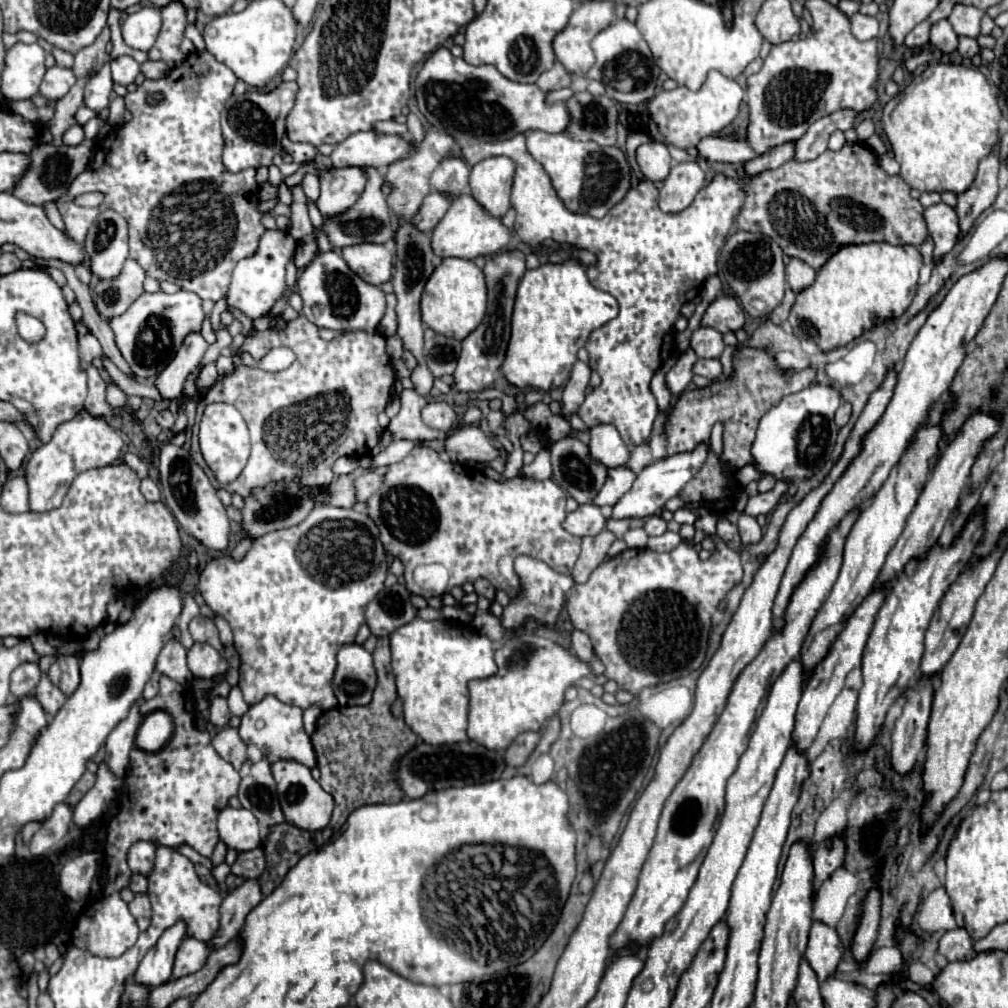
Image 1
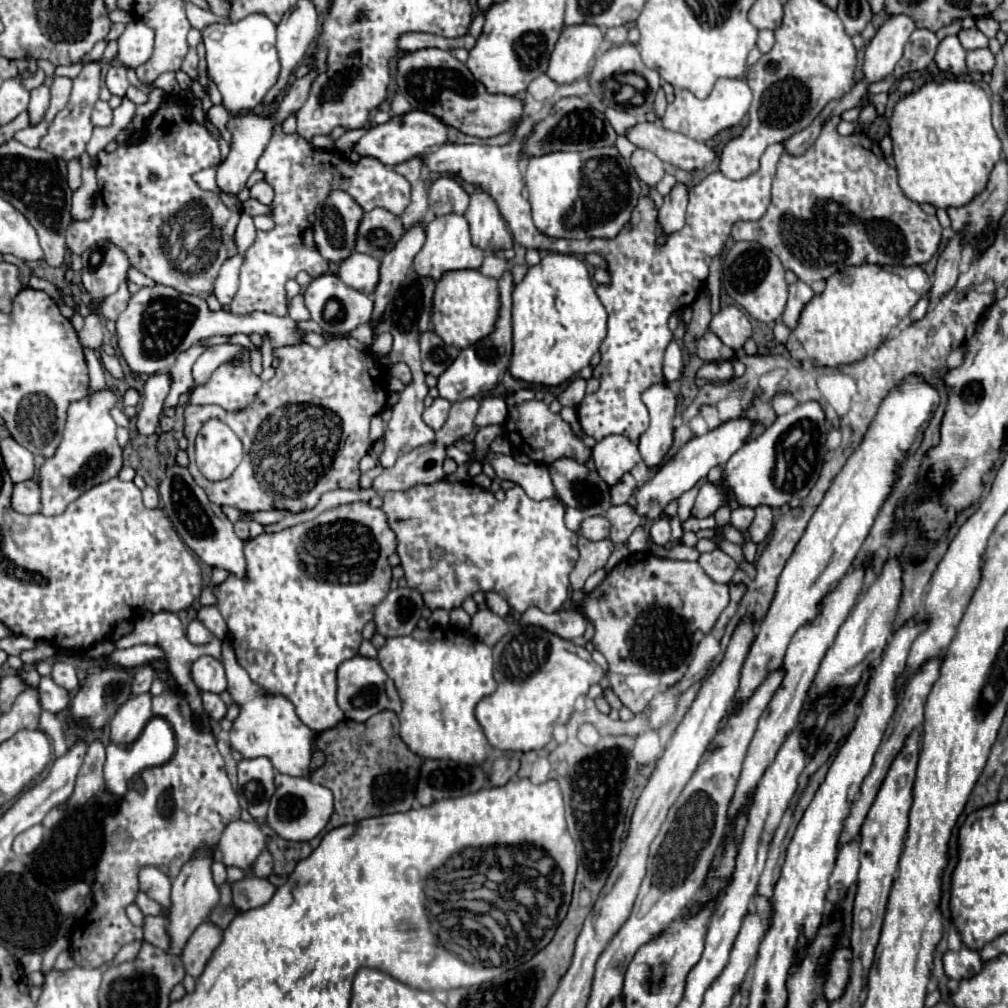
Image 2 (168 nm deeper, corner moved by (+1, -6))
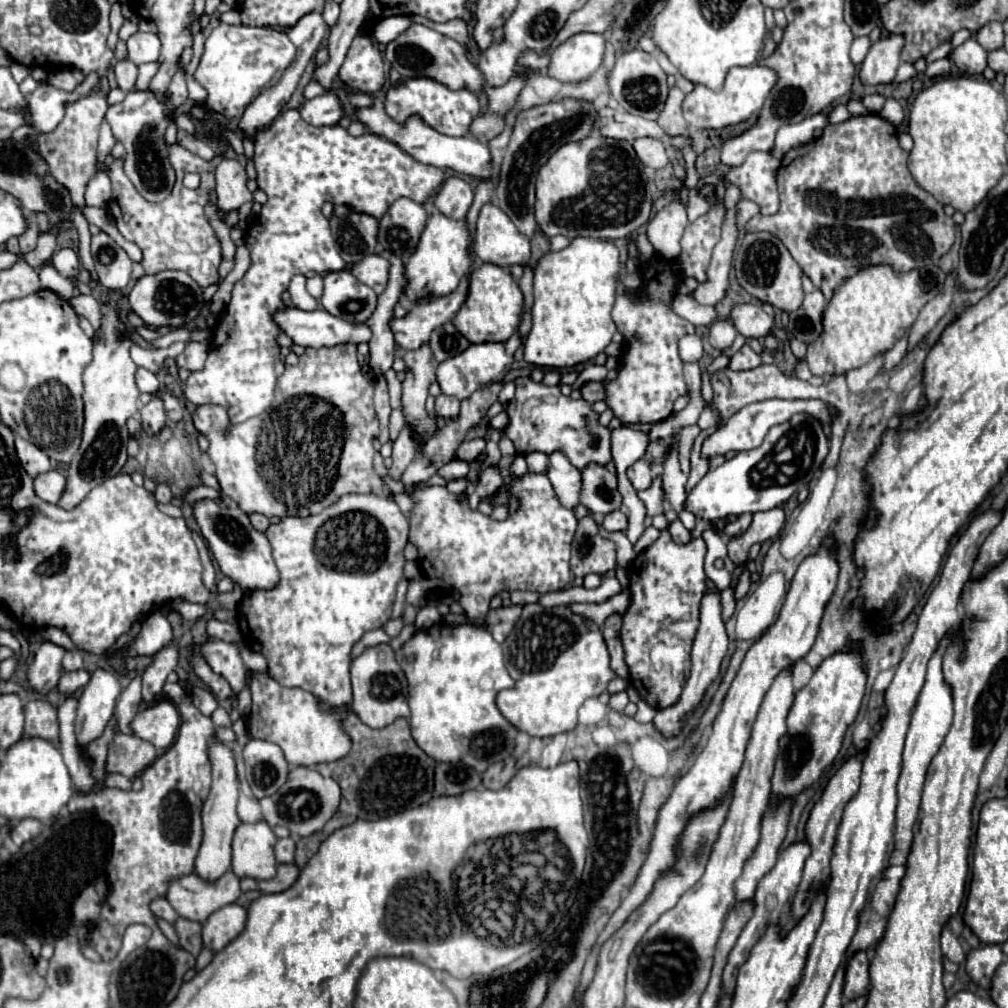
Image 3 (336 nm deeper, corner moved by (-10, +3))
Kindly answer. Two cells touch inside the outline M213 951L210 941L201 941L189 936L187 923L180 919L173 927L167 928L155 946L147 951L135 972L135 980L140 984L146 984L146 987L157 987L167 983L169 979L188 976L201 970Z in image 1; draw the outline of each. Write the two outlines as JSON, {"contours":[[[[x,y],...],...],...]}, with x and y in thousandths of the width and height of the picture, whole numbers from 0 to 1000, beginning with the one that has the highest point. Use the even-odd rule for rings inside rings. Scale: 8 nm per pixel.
{"contours":[[[[182,912],[166,921],[154,938],[146,943],[134,964],[135,974],[145,979],[156,979],[171,971],[171,962],[176,942],[187,929],[187,919]]],[[[187,928],[176,942],[171,969],[181,970],[181,968],[187,968],[187,966],[199,962],[211,943],[212,940],[208,938],[208,934],[195,933]]]]}

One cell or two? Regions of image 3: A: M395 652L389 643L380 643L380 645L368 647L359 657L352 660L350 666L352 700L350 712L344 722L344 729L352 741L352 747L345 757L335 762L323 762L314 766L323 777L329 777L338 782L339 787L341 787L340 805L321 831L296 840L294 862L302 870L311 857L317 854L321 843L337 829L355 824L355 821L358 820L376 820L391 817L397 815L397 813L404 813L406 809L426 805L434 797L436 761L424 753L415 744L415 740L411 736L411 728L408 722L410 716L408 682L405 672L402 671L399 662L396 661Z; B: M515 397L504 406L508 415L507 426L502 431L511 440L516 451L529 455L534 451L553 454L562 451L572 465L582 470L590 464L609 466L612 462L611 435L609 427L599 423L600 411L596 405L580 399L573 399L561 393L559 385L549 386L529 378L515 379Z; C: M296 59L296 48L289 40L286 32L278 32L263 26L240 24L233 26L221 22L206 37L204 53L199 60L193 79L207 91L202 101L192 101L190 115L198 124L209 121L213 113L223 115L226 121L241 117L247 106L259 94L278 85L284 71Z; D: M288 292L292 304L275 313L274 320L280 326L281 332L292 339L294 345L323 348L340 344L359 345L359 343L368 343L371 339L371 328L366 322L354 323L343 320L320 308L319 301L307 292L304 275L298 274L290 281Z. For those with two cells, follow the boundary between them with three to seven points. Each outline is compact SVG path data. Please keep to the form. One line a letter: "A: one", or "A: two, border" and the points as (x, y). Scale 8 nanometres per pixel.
A: two, border (350, 711), (372, 728), (380, 728), (390, 724), (399, 717), (407, 719)
B: one
C: one
D: two, border (291, 305), (303, 310), (319, 308)

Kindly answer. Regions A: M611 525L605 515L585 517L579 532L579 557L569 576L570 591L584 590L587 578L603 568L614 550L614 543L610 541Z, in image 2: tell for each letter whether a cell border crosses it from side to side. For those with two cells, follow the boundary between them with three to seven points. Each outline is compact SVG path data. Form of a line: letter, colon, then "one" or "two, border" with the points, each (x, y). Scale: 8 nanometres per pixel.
A: two, border (579, 535), (581, 534), (593, 540), (608, 538)

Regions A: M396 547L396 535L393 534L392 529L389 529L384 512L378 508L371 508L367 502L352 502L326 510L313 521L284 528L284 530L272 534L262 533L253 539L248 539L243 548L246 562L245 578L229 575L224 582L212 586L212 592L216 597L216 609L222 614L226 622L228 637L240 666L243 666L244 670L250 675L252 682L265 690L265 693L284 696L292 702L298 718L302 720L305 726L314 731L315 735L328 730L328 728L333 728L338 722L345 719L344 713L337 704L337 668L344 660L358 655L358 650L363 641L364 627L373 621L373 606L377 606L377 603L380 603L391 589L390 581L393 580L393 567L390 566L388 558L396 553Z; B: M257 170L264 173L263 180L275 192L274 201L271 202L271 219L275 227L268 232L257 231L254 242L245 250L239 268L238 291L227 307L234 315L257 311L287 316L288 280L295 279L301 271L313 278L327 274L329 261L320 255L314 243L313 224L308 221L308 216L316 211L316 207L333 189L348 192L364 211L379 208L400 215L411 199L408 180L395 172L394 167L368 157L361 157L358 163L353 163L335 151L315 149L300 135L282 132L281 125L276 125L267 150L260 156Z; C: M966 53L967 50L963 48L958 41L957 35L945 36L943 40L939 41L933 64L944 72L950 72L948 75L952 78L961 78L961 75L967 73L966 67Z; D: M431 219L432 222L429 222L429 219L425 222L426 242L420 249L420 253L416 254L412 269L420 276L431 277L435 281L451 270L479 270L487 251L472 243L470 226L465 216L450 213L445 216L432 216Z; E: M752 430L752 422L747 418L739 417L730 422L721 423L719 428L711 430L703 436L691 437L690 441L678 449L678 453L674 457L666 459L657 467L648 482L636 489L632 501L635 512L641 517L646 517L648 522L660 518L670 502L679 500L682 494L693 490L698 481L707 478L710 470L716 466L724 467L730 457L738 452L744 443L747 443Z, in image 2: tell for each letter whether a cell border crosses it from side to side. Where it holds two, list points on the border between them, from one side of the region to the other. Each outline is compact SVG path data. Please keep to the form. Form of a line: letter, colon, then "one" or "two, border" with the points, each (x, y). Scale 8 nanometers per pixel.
A: one
B: one
C: one
D: one
E: one

